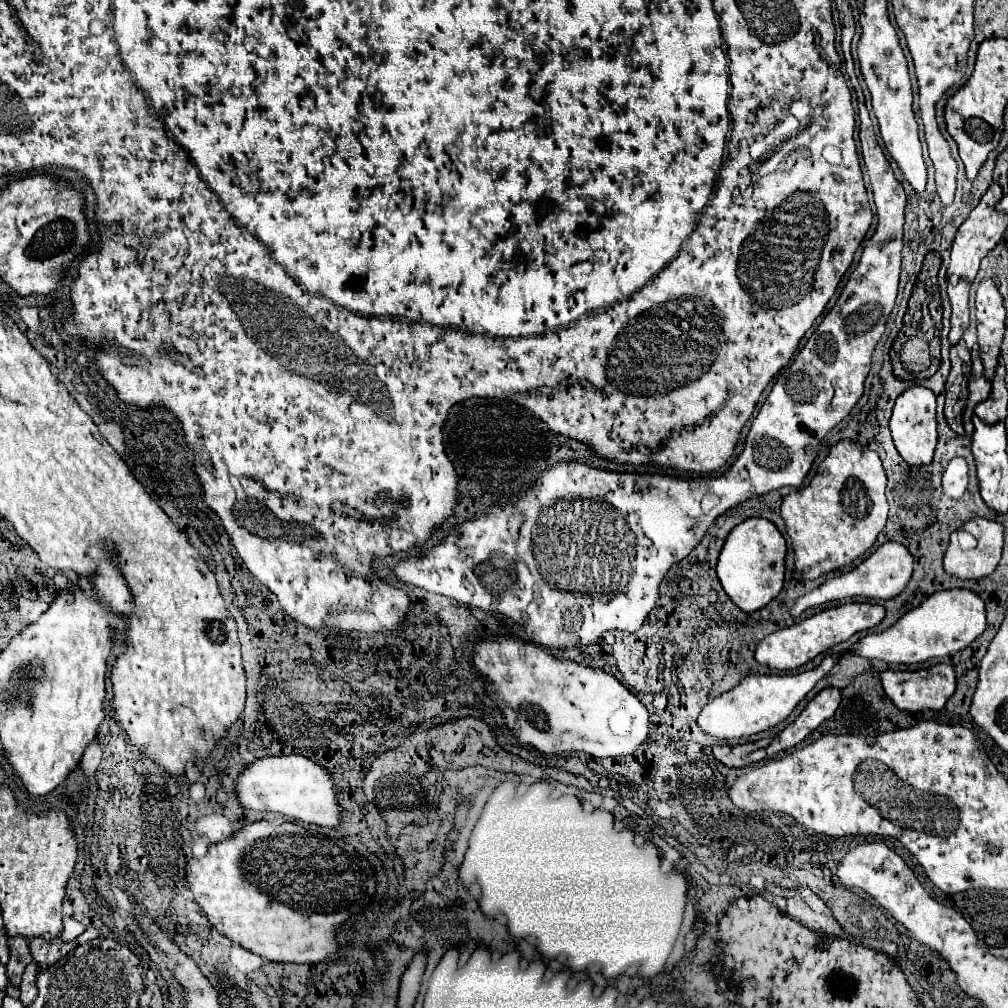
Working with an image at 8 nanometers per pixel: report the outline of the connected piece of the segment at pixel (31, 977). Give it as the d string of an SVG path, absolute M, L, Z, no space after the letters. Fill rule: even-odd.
M33 961L33 963L29 963L29 965L25 967L25 973L23 973L23 979L21 979L21 985L19 985L19 989L21 989L21 997L19 997L19 999L21 999L25 1005L29 1005L29 1003L37 997L35 977L37 977L37 969L35 969L35 961Z

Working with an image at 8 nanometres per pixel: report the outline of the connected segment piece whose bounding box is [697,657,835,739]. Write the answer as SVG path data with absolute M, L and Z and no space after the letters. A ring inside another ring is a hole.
M825 657L819 667L797 673L797 675L763 675L763 677L745 677L735 685L731 691L715 697L709 701L703 711L699 713L699 727L717 737L717 739L737 739L737 737L749 737L761 731L767 731L781 721L785 721L791 711L797 707L797 703L815 687L815 683L835 665L831 657Z

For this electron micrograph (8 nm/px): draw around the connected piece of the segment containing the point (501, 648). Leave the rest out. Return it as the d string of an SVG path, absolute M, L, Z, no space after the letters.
M489 637L475 645L473 665L487 679L487 693L501 707L507 727L515 731L519 743L529 743L541 753L571 753L583 751L591 757L627 757L633 755L647 739L649 711L647 707L627 691L611 673L601 669L581 667L571 661L559 661L547 655L533 643L523 643L517 637Z

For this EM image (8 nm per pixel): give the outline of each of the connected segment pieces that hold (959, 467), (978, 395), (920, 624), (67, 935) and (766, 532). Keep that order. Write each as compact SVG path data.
M963 457L951 459L951 463L947 465L945 473L943 473L943 493L951 499L959 499L969 483L969 467L967 461Z
M977 345L971 349L971 359L973 359L973 369L971 369L971 377L969 377L969 401L967 401L967 407L965 407L965 413L963 413L963 423L965 423L967 435L973 433L973 423L971 423L973 407L977 403L981 403L983 399L987 399L989 393L991 393L991 383L983 375L983 365L981 365L981 359L979 359Z
M947 589L927 597L919 607L905 613L889 629L859 639L859 643L853 645L853 653L885 663L921 663L965 649L985 631L985 627L987 621L983 599L971 589Z
M65 917L63 925L65 925L65 929L63 929L63 933L61 933L61 939L63 939L63 941L77 939L77 937L85 931L85 927L83 927L77 919L73 919L73 917Z
M747 519L731 531L731 537L727 537L719 555L717 577L729 599L741 611L757 611L779 595L785 577L785 553L783 535L767 519Z

